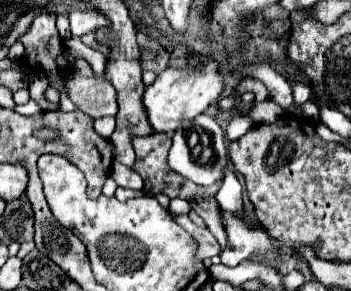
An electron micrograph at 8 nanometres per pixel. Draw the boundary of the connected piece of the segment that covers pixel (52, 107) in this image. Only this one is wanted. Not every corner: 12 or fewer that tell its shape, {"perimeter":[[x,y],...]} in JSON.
{"perimeter":[[36,76],[29,85],[30,98],[42,111],[57,111],[59,106],[45,97],[47,79]]}

